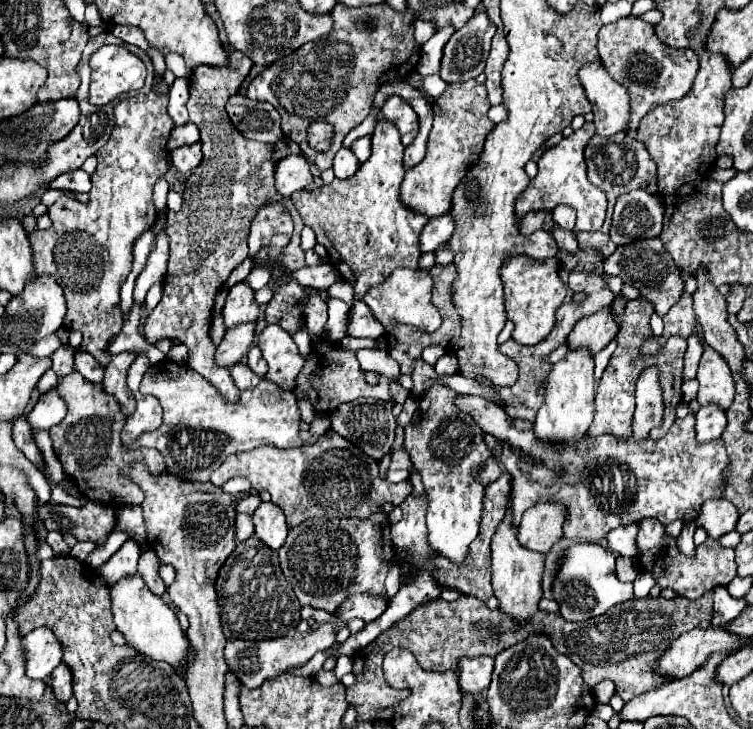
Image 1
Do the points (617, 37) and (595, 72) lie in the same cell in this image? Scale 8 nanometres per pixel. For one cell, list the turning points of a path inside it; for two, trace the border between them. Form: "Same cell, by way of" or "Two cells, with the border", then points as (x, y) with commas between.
Two cells, with the border (600, 61), (607, 69), (607, 72), (619, 84), (622, 84), (629, 93), (630, 123)

